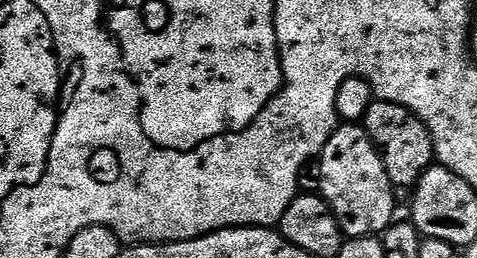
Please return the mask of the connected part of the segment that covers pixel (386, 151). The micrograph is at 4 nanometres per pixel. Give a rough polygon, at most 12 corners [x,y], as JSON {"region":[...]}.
{"region":[[374,100],[366,133],[395,188],[417,186],[434,141],[411,110]]}

